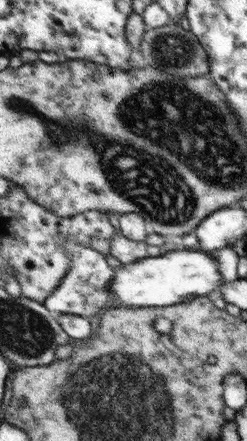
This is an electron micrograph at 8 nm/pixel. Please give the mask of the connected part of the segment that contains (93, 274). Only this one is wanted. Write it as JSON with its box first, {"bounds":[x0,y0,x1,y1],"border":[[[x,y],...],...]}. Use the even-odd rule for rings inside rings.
{"bounds":[48,239,117,317],"border":[[[67,239],[67,250],[73,258],[71,271],[67,273],[62,286],[48,299],[48,309],[57,314],[71,314],[81,317],[95,316],[101,309],[111,307],[111,292],[109,284],[114,282],[117,270],[107,262],[106,254],[93,247],[87,247],[75,239]]]}

